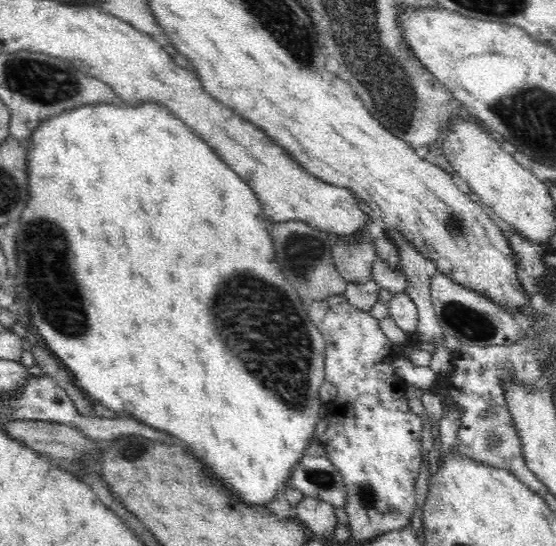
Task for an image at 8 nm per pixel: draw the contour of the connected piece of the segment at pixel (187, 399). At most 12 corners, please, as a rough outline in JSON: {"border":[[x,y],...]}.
{"border":[[165,106],[27,147],[33,326],[257,507],[326,342]]}

